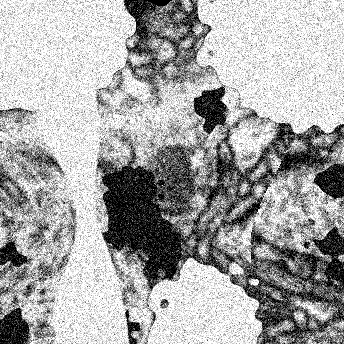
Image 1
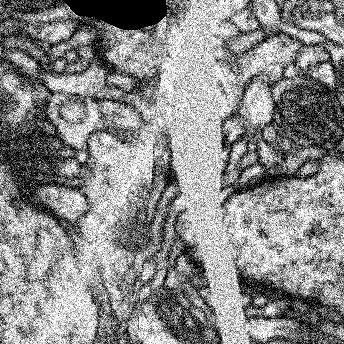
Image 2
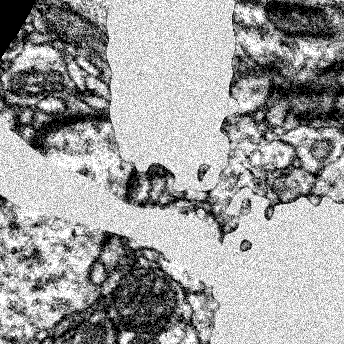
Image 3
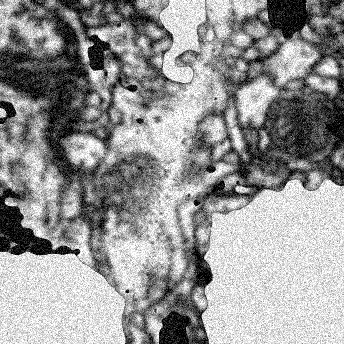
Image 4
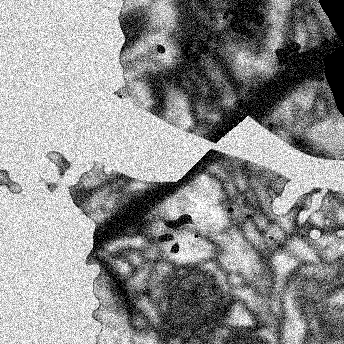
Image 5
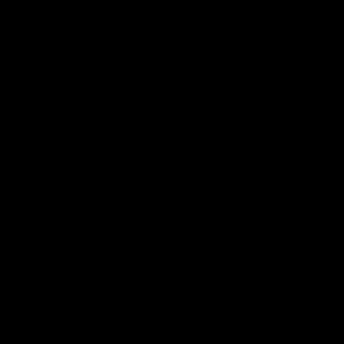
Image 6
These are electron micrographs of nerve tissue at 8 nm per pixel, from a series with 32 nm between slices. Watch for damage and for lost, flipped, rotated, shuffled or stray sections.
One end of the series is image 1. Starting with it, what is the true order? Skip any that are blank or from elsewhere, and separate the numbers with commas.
1, 5, 2, 3, 4

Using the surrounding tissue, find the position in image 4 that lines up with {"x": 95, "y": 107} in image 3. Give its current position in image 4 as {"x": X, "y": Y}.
{"x": 186, "y": 258}

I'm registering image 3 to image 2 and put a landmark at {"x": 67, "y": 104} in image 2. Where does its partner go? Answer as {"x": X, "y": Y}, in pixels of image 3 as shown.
{"x": 330, "y": 150}

